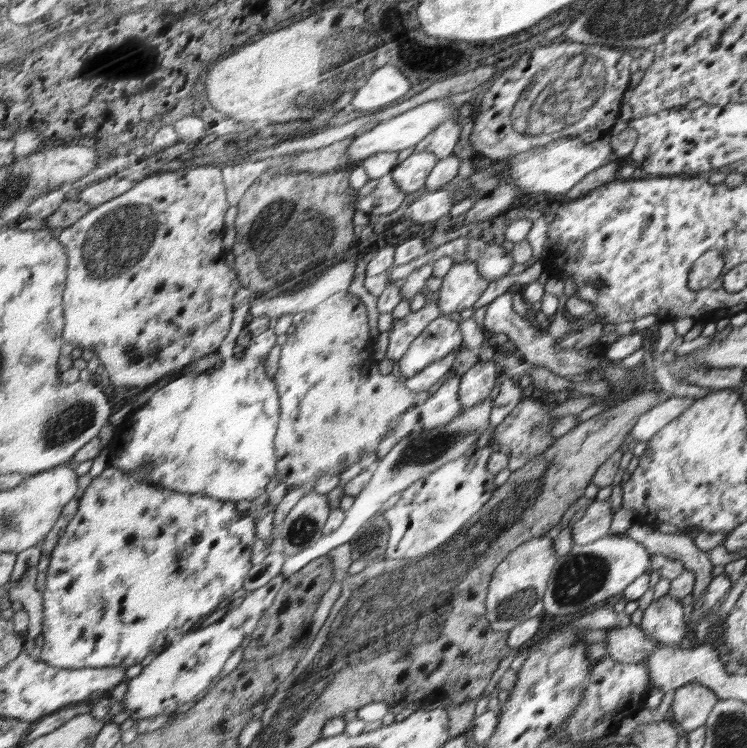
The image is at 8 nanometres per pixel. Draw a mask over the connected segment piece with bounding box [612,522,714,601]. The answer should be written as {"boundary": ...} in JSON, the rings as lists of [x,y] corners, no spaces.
{"boundary":[[[638,522],[625,530],[623,533],[612,534],[636,539],[652,554],[663,554],[672,560],[683,560],[684,566],[695,574],[695,585],[692,596],[699,600],[709,588],[712,577],[712,562],[708,553],[700,550],[690,534],[682,533],[666,534],[653,526],[642,525]]]}

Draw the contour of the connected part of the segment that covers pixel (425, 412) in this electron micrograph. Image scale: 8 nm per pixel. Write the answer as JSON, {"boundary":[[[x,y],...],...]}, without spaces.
{"boundary":[[[453,375],[419,403],[419,428],[432,430],[450,426],[464,410],[459,403],[459,382],[461,377]]]}

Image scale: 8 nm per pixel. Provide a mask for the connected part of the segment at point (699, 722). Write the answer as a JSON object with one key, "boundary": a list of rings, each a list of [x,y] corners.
{"boundary":[[[690,682],[677,689],[669,718],[681,732],[692,732],[705,725],[719,696],[702,683]]]}

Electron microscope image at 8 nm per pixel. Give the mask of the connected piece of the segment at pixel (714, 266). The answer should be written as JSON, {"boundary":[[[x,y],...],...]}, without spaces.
{"boundary":[[[706,250],[695,261],[691,262],[687,277],[687,288],[700,291],[713,284],[720,276],[724,259],[717,250]]]}

